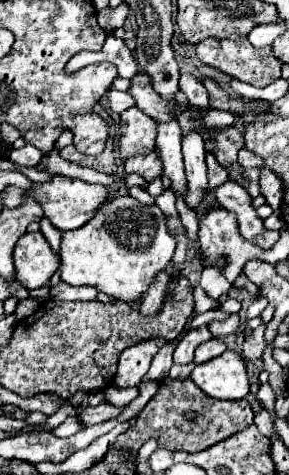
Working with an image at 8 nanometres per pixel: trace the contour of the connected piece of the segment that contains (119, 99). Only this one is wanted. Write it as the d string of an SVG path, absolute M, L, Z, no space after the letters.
M110 89L110 91L106 93L106 103L108 103L108 107L110 107L114 113L122 113L122 111L126 111L128 107L134 105L134 99L130 99L130 93L122 93L122 91Z

